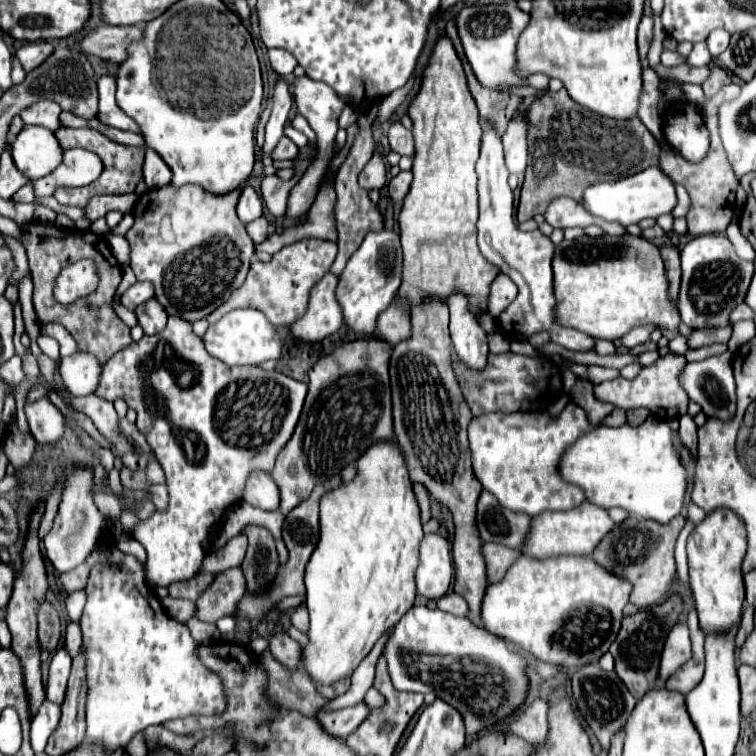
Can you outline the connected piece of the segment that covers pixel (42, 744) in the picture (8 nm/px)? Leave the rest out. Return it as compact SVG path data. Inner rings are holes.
M44 700L38 714L30 722L30 744L36 754L44 752L50 734L58 726L58 720L60 720L60 706Z

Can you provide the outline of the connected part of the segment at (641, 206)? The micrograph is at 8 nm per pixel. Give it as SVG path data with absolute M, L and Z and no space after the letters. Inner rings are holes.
M652 166L630 178L592 184L590 188L584 190L582 206L588 214L596 218L602 218L606 222L618 222L622 226L630 226L630 224L638 224L644 218L658 218L662 214L670 214L672 208L676 206L676 192L674 192L674 184L670 182L670 178L664 176L660 168Z

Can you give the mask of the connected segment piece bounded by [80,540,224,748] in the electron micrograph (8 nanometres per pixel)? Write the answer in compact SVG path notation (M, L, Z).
M102 540L100 548L108 554L116 552L116 558L112 564L92 568L86 584L88 602L80 618L88 652L86 740L100 742L106 748L126 746L136 732L148 726L188 714L222 712L224 694L220 678L202 664L198 654L200 646L188 626L168 616L162 604L160 610L150 606L154 594L144 582L142 568L134 556L118 552L106 540Z

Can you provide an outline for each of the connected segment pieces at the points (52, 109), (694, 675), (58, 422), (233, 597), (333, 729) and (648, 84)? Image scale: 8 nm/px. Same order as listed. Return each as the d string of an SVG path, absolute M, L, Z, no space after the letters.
M44 100L44 102L36 102L30 108L26 108L20 114L20 118L26 126L36 124L36 126L50 128L54 132L56 128L60 128L60 112L62 112L62 108L56 102Z
M694 606L688 608L686 620L688 620L688 626L690 626L694 654L664 684L664 688L676 690L680 694L688 694L702 680L702 674L704 674L704 640L702 640L702 632L700 632L700 626L698 626L698 618L696 618L696 608Z
M40 398L32 404L26 404L24 410L30 424L30 432L40 446L54 444L64 436L66 432L64 416L58 412L58 408L50 400Z
M240 568L220 572L206 592L202 592L202 596L196 600L196 616L204 622L216 622L222 616L232 616L244 594L246 582Z
M360 702L356 706L350 708L342 708L342 710L334 710L334 712L322 712L318 714L320 724L336 738L346 740L346 736L350 736L366 718L368 718L370 708Z
M648 66L642 72L642 80L644 80L644 86L642 86L642 96L640 96L638 118L646 124L646 128L652 132L652 136L656 140L662 140L664 132L662 132L662 120L660 120L660 112L658 112L658 104L660 104L660 98L662 98L660 78Z

